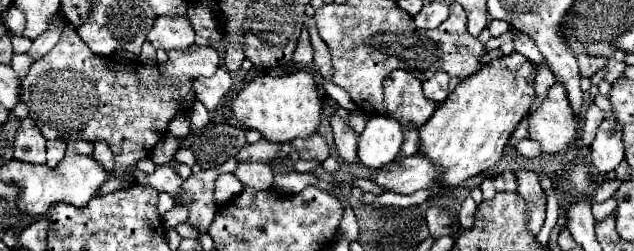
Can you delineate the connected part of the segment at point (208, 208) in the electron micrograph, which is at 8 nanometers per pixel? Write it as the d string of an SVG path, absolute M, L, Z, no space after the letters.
M232 158L232 160L226 160L220 168L202 170L202 172L192 174L190 178L184 180L180 198L176 202L190 208L188 224L196 226L200 232L208 232L208 226L210 226L210 222L212 222L214 214L216 214L216 204L212 200L214 182L216 182L216 178L220 174L234 172L236 168L238 168L238 162Z

